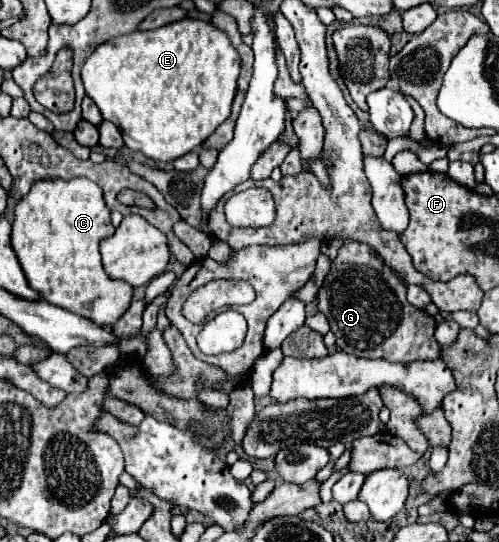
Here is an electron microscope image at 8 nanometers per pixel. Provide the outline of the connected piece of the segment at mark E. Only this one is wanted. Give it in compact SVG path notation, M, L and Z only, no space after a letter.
M182 19L182 21L176 21L176 23L168 23L164 27L158 27L158 29L150 29L150 31L134 31L130 35L124 35L124 37L116 37L116 39L110 39L106 43L102 43L84 63L82 67L82 83L84 83L84 89L86 89L86 95L98 105L102 117L110 123L114 123L116 127L120 127L122 131L122 137L124 137L124 143L134 149L134 151L140 151L144 153L146 157L152 157L156 161L174 161L178 157L182 157L184 153L188 151L194 151L204 139L208 139L216 127L220 123L224 123L224 119L230 115L230 109L232 109L232 101L234 101L234 95L236 95L236 81L238 81L238 73L240 73L240 57L236 53L236 49L232 47L230 39L226 37L226 33L222 33L218 27L214 27L212 23L206 23L206 21L200 21L200 19Z

